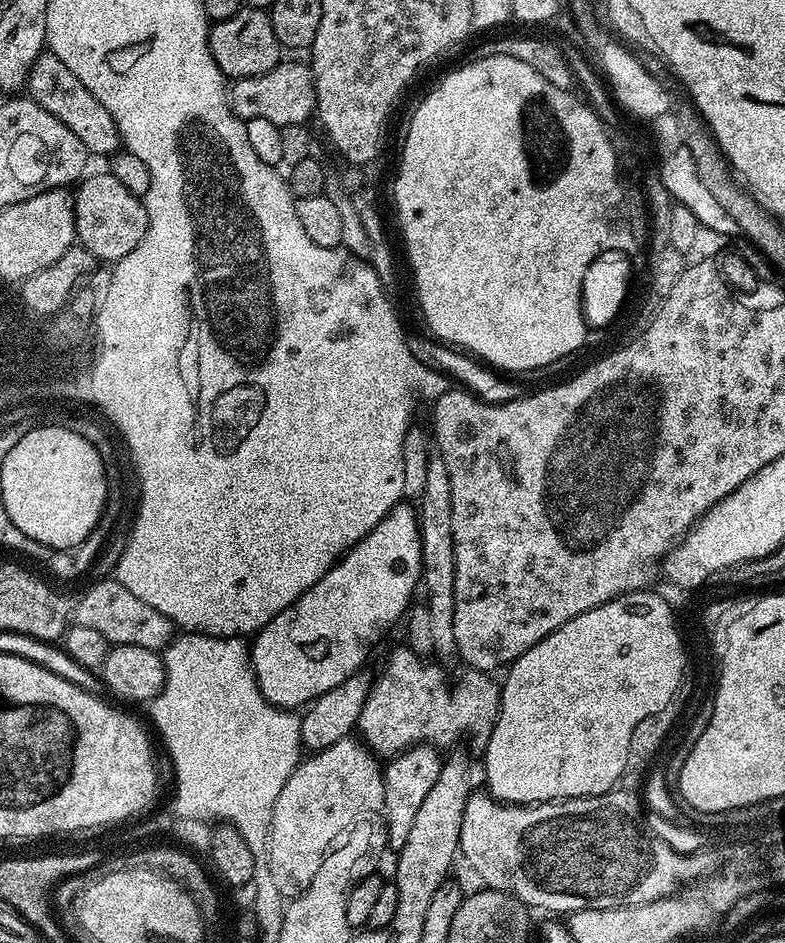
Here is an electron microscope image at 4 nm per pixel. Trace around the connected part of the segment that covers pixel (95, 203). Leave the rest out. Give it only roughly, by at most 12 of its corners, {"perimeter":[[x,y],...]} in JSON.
{"perimeter":[[108,170],[75,185],[79,247],[115,262],[148,229],[143,199]]}

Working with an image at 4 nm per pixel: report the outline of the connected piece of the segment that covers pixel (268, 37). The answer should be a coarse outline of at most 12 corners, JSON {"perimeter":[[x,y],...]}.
{"perimeter":[[242,6],[215,21],[208,45],[232,82],[282,60],[271,15]]}

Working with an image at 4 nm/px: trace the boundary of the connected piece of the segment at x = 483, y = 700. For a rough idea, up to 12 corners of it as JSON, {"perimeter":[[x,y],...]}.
{"perimeter":[[394,649],[356,723],[380,758],[488,741],[500,684]]}

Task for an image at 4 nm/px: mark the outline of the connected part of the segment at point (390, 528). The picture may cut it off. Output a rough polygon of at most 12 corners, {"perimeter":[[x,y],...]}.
{"perimeter":[[397,504],[250,644],[276,708],[365,667],[421,583]]}

